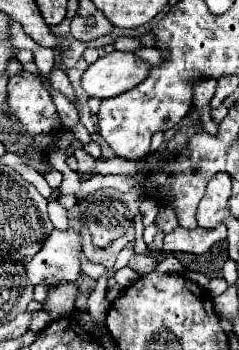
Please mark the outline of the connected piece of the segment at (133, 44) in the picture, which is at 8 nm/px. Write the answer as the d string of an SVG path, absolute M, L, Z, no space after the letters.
M125 36L117 38L112 45L115 50L124 52L134 52L136 49L144 47L138 39Z

